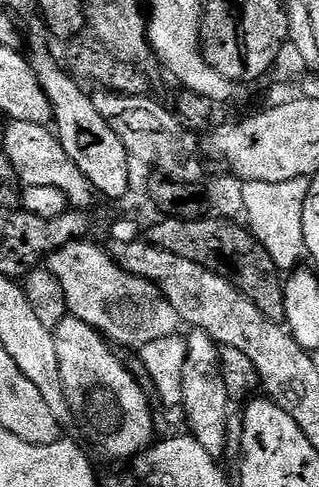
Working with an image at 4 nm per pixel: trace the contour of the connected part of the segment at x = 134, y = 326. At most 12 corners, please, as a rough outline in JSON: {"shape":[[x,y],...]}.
{"shape":[[104,246],[47,260],[69,315],[134,349],[182,330],[151,281]]}

